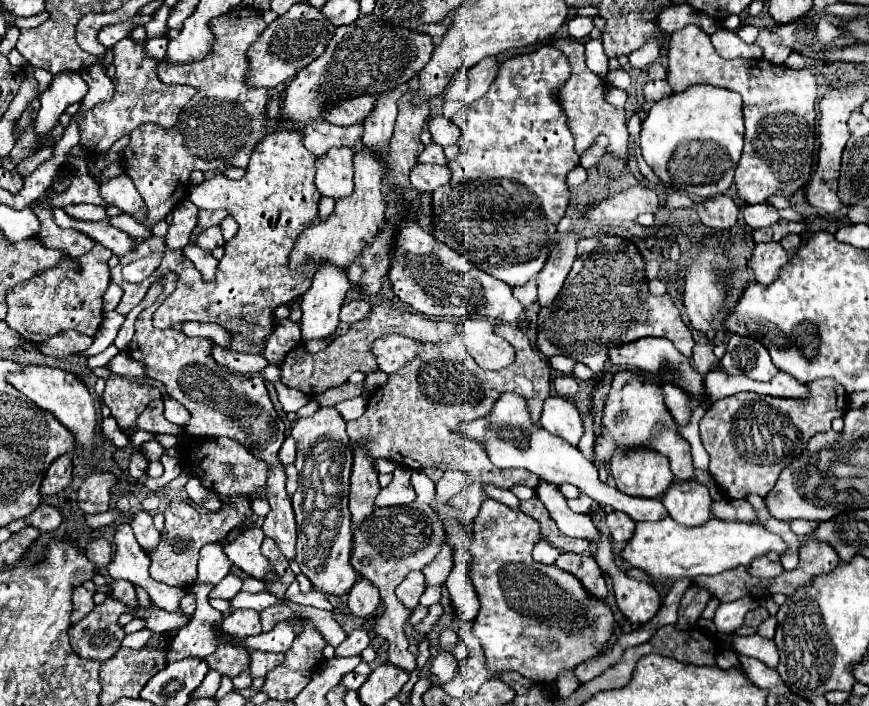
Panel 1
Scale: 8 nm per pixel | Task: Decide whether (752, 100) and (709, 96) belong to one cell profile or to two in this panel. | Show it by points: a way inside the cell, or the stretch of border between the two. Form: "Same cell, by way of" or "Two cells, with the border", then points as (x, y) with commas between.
Two cells, with the border (674, 93), (684, 92), (688, 90), (689, 86), (708, 84), (740, 94), (745, 127), (744, 150), (737, 164), (737, 169), (734, 171), (734, 179)

